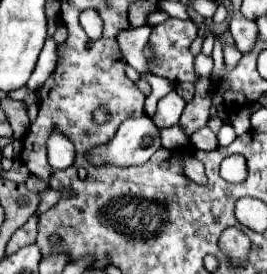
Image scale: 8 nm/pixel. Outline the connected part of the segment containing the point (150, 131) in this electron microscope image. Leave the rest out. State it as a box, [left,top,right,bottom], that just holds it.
[87,116,159,168]

